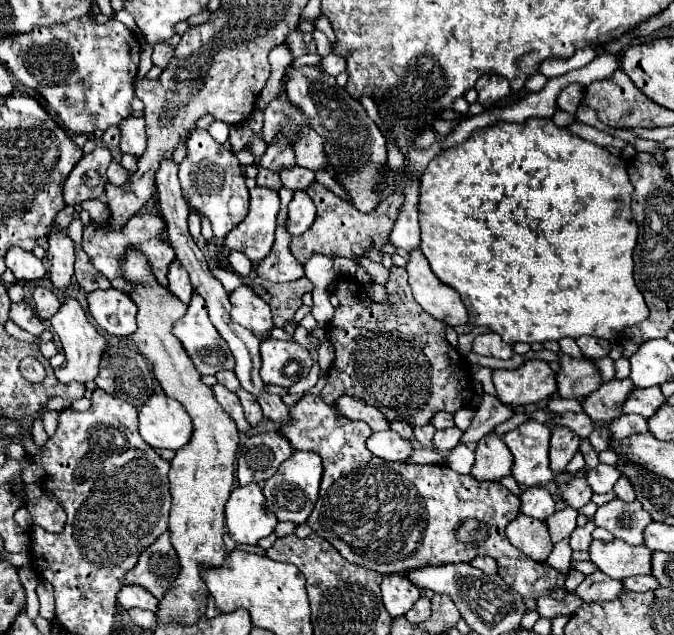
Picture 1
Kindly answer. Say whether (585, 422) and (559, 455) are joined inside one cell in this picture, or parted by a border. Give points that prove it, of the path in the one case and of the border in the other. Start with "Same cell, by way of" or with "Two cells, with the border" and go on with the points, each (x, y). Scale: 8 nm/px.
Two cells, with the border (553, 426), (567, 426), (570, 430), (572, 430), (573, 433), (578, 434), (578, 436), (581, 436), (583, 439)

